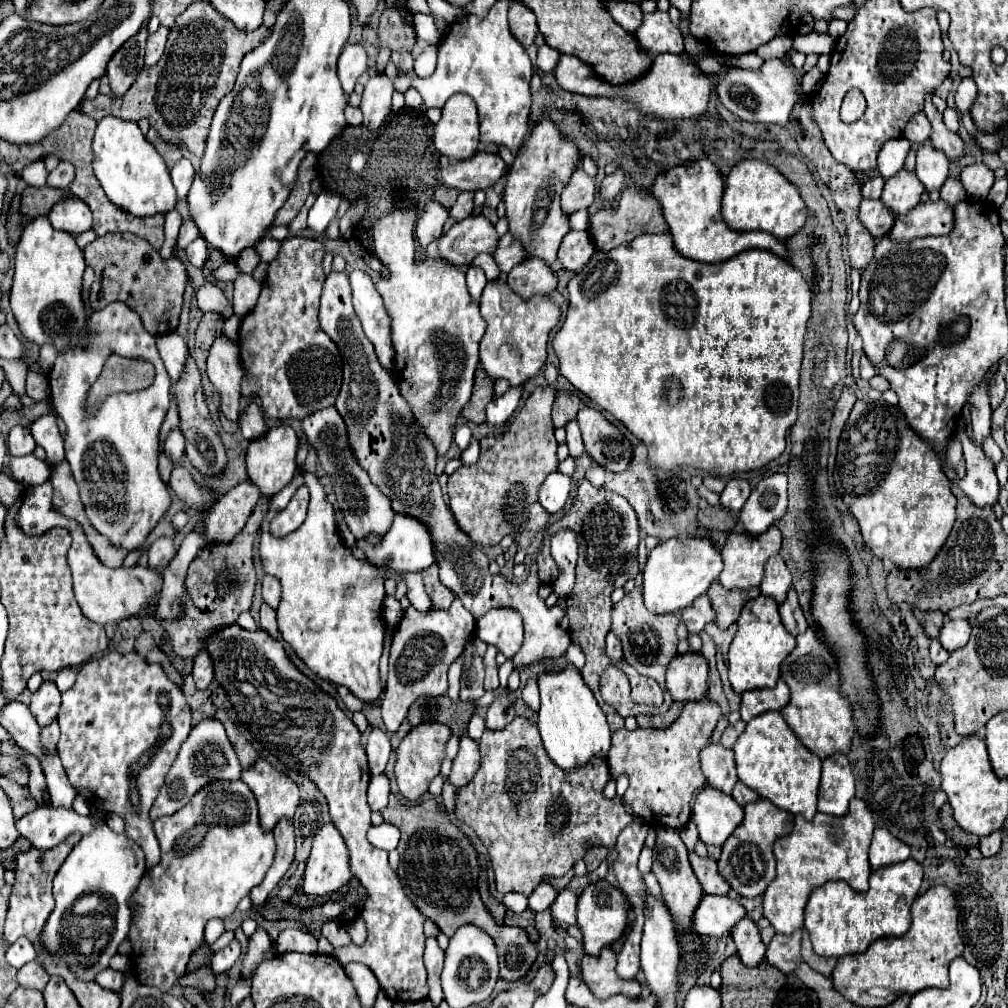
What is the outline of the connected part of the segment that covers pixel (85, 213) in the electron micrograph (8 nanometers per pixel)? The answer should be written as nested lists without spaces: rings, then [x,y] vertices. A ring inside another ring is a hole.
[[[74,195],[56,203],[52,207],[48,219],[50,219],[54,229],[60,229],[60,231],[66,231],[66,233],[72,233],[72,235],[88,231],[92,227],[90,207]]]

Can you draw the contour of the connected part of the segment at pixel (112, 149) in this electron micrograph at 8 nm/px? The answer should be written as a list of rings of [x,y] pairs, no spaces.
[[[114,115],[104,117],[96,129],[92,153],[94,175],[100,181],[106,197],[114,205],[136,217],[168,213],[176,207],[176,191],[170,179],[170,171],[166,169],[162,157],[152,147],[152,143],[148,143],[148,139],[142,135],[136,121],[126,121]]]

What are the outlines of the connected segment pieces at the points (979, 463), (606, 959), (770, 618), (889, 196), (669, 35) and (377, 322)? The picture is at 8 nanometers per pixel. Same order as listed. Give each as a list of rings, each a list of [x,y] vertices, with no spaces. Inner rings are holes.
[[[960,433],[958,437],[962,441],[964,459],[968,467],[968,473],[962,481],[958,481],[958,487],[972,503],[976,503],[976,507],[996,505],[1000,487],[990,459],[984,455],[984,451],[980,451],[980,447],[976,447],[976,443],[966,433]]]
[[[604,947],[598,957],[584,955],[580,963],[582,979],[590,987],[592,995],[598,999],[608,999],[616,993],[622,993],[630,999],[636,999],[640,995],[640,983],[634,979],[620,979],[614,971],[616,967],[616,955],[610,947]]]
[[[756,597],[746,603],[738,617],[738,631],[728,649],[728,671],[730,685],[736,693],[746,689],[764,689],[774,687],[780,677],[780,663],[796,645],[794,637],[784,629],[778,615],[778,603],[772,597]]]
[[[902,169],[898,175],[894,175],[892,179],[886,181],[880,201],[886,205],[886,209],[892,215],[900,217],[900,215],[906,215],[908,211],[912,211],[912,207],[916,207],[920,203],[922,191],[924,191],[924,187],[920,187],[920,181],[916,179],[916,175],[912,171]]]
[[[664,11],[644,13],[642,25],[632,33],[640,51],[648,57],[660,53],[682,53],[684,41],[680,37],[680,29],[670,21],[670,15]]]
[[[364,271],[350,273],[354,311],[362,323],[366,337],[372,341],[378,361],[382,367],[392,369],[392,341],[390,341],[390,319],[384,309],[382,297],[378,295],[372,279]]]

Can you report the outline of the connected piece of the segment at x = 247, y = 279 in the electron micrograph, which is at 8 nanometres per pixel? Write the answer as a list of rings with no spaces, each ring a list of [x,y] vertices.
[[[240,273],[238,279],[234,281],[234,313],[244,317],[250,313],[258,301],[262,283],[256,281],[252,275]]]

